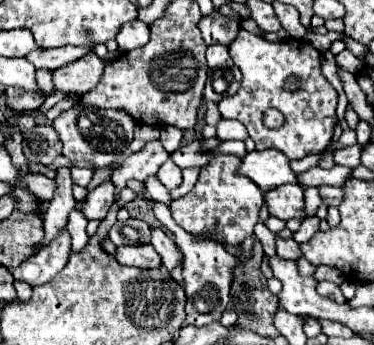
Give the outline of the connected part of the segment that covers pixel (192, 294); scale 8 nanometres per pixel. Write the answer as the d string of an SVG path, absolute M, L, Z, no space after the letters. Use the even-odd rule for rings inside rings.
M151 201L151 203L153 203L155 217L161 221L165 231L171 233L173 241L179 245L179 249L185 255L185 265L183 265L183 281L185 281L185 295L187 295L185 325L203 327L203 325L219 321L223 311L227 309L227 303L229 303L229 291L231 291L231 283L233 283L233 269L251 257L253 237L247 237L243 241L243 245L241 245L243 253L241 255L231 255L231 253L225 251L225 247L221 247L221 243L211 241L211 239L201 239L201 237L195 237L195 235L191 237L185 229L181 229L173 221L169 205L159 203L159 201Z

